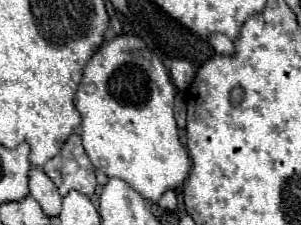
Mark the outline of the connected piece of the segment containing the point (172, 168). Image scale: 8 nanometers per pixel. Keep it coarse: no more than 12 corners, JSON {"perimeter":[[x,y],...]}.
{"perimeter":[[104,41],[76,93],[92,165],[156,203],[188,177],[162,61]]}

